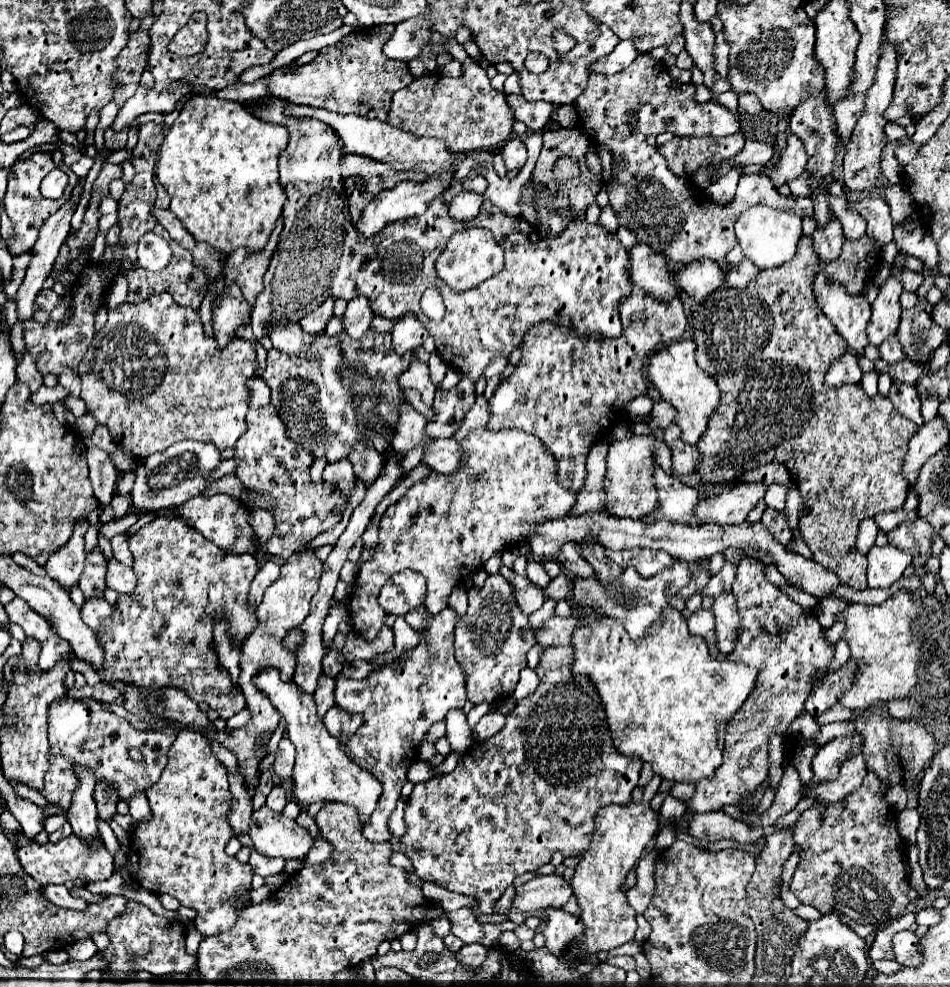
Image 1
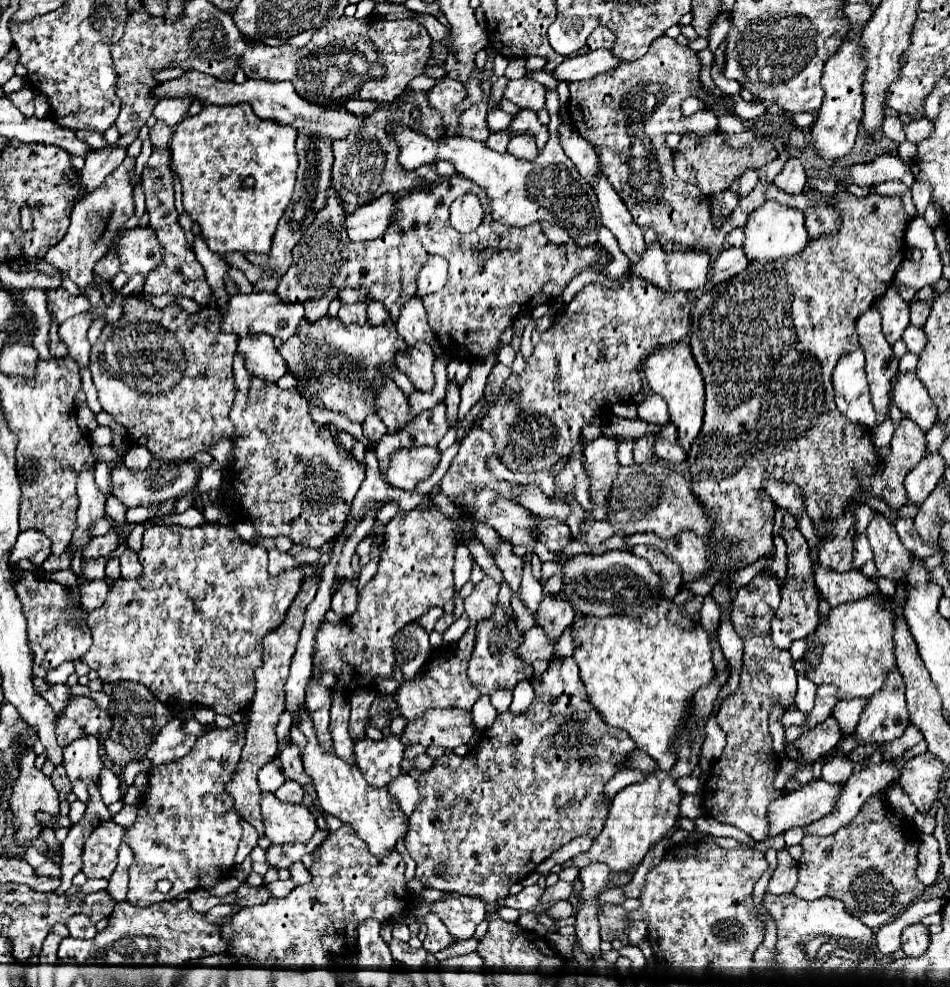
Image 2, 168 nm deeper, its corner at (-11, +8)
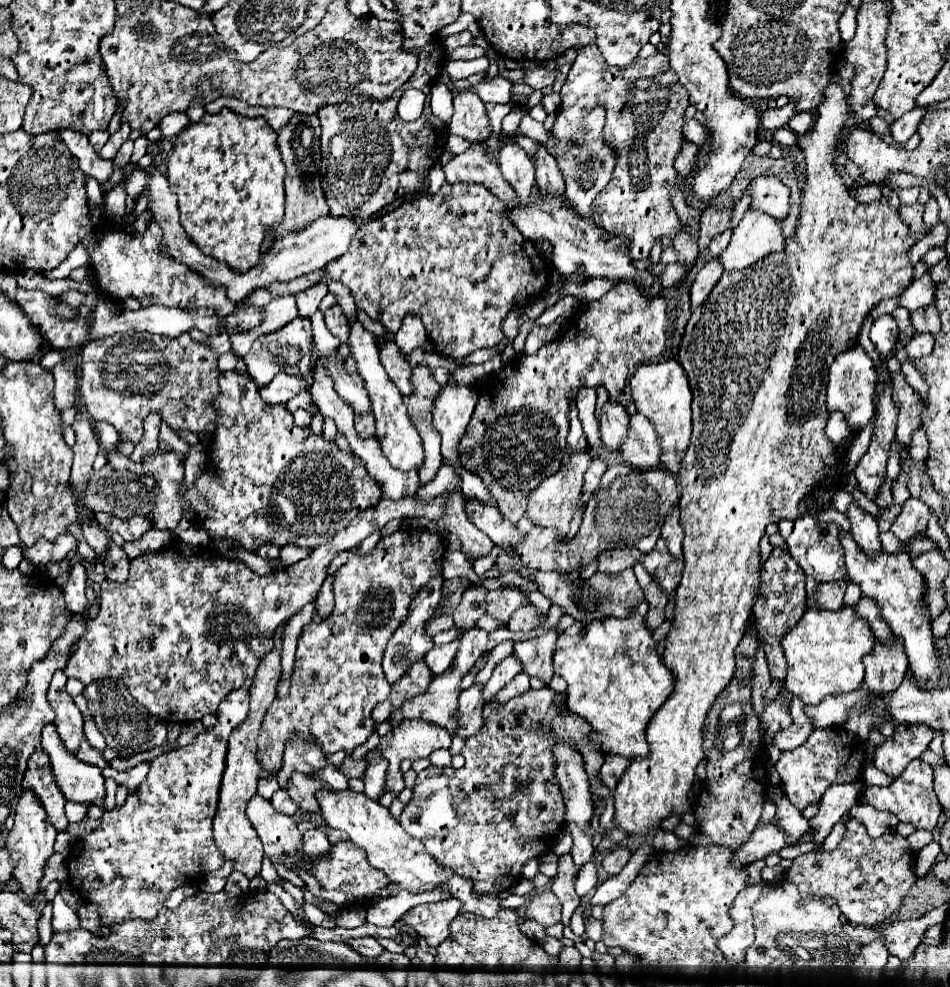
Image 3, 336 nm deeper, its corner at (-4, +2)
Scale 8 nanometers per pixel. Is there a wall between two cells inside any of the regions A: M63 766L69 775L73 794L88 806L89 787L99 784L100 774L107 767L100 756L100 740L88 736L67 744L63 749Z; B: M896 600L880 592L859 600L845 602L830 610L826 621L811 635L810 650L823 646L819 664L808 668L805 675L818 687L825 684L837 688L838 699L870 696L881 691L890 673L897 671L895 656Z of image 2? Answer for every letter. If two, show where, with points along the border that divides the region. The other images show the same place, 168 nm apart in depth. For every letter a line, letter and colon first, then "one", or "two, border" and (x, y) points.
A: one
B: one

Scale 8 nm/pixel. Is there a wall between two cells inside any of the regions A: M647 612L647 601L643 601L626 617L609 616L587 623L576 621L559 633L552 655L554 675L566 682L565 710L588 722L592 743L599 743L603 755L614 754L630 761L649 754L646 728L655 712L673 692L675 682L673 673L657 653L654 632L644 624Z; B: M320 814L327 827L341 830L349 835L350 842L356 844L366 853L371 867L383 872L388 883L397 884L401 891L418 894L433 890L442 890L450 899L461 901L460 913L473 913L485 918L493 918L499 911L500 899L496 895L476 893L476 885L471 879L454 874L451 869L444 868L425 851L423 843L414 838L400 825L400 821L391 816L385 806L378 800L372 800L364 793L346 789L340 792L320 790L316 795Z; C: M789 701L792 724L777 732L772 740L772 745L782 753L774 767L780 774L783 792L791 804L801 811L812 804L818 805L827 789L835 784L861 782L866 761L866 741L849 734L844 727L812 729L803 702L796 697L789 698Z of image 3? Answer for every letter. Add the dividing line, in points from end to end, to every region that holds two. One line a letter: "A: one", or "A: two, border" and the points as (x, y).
A: one
B: one
C: two, border (812, 729), (808, 737), (797, 748), (782, 753)

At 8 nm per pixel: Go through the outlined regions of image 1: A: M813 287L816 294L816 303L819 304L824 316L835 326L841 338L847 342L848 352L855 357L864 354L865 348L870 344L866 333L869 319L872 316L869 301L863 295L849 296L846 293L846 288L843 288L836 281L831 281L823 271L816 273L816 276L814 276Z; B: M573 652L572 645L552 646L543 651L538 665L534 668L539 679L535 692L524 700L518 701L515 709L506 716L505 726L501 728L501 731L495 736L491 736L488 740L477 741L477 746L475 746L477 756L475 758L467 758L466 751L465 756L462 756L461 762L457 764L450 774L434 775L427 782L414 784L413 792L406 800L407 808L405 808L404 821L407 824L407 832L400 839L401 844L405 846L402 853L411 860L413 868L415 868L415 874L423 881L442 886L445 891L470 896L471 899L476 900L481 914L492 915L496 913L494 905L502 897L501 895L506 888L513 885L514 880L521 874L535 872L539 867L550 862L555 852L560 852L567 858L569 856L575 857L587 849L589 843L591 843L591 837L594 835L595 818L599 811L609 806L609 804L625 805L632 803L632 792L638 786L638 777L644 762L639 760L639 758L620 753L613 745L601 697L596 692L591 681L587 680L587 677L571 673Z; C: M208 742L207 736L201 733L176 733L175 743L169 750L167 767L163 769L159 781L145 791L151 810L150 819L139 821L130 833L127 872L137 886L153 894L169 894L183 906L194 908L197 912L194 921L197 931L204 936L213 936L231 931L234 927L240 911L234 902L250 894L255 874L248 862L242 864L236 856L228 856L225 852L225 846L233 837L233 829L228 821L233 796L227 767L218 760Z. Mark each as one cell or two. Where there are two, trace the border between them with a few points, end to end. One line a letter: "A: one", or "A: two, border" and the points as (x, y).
A: one
B: one
C: one

